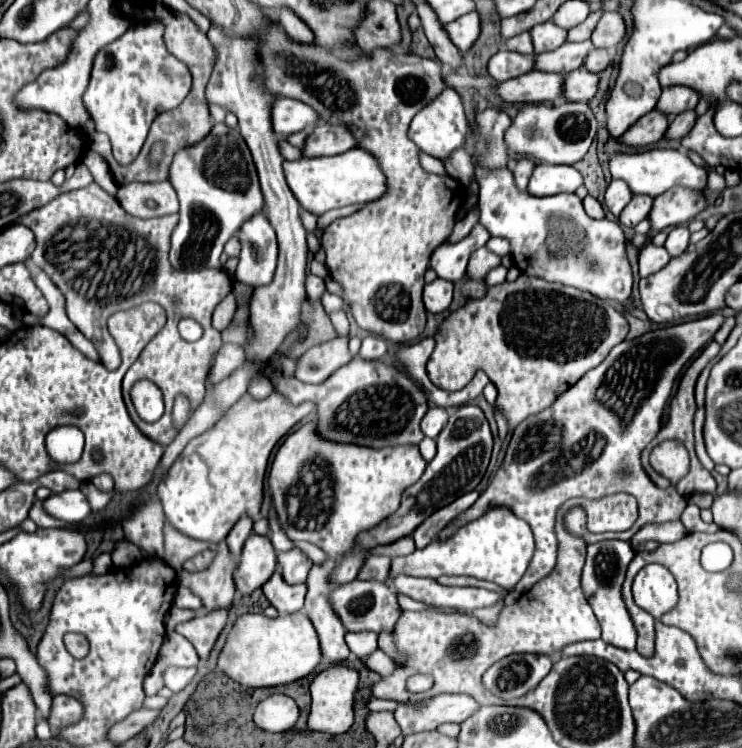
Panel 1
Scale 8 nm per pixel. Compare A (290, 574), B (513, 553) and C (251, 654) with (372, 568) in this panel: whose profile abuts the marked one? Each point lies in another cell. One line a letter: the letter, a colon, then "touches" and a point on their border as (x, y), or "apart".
A: apart
B: touches (389, 570)
C: apart

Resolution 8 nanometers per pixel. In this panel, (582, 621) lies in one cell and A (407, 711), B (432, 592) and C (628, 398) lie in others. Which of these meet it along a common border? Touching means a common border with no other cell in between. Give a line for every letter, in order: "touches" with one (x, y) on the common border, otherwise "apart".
A: touches (419, 699)
B: touches (464, 611)
C: touches (586, 525)

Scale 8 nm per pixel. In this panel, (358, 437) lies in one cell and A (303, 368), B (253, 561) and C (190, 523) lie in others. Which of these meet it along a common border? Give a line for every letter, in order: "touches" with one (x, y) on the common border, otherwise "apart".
A: touches (326, 378)
B: apart
C: touches (296, 404)

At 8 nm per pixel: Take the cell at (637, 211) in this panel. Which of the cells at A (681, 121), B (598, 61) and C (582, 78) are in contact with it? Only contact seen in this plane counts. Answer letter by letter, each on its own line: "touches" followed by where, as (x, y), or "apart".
A: apart
B: apart
C: apart

